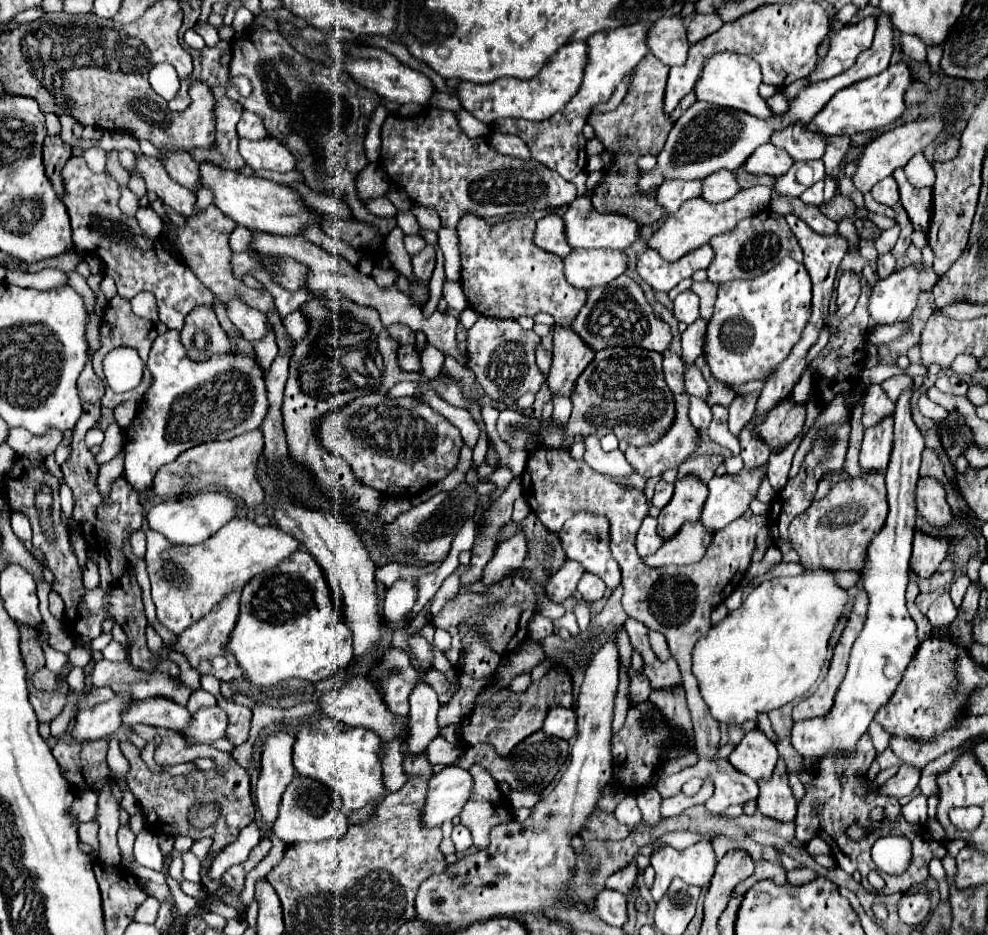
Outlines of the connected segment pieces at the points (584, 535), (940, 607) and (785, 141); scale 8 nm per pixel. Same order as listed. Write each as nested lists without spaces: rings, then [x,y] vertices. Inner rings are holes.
[[[576,511],[572,519],[568,519],[558,531],[558,539],[562,543],[566,559],[578,561],[584,567],[584,571],[598,575],[606,583],[608,589],[620,587],[620,569],[618,569],[616,559],[610,553],[610,523],[606,517],[602,515],[598,517],[588,511]]]
[[[942,593],[928,609],[928,621],[938,627],[948,627],[956,615],[958,615],[958,609],[954,607],[948,593]]]
[[[790,125],[790,129],[774,133],[772,145],[786,149],[794,161],[812,161],[824,157],[828,141],[824,137],[814,137],[814,133],[806,133],[802,125]]]

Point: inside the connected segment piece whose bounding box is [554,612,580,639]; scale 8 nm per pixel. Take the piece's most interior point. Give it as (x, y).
(568, 621)

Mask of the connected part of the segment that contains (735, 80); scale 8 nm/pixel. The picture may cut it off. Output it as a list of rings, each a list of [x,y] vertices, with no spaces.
[[[714,53],[704,61],[704,69],[694,85],[694,93],[698,101],[716,103],[720,107],[742,109],[756,117],[772,117],[774,113],[768,109],[766,101],[758,95],[760,83],[762,83],[760,65],[752,57],[738,55],[738,53]]]

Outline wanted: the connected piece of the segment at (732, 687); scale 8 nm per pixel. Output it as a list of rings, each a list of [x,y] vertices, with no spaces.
[[[828,569],[806,571],[798,577],[770,577],[764,579],[746,601],[726,615],[718,625],[694,645],[692,651],[692,671],[698,679],[698,689],[710,713],[720,723],[740,725],[744,721],[754,721],[758,725],[758,715],[778,709],[796,697],[802,697],[818,679],[820,669],[826,661],[828,639],[838,623],[838,617],[848,601],[844,589],[834,583],[834,575]]]

